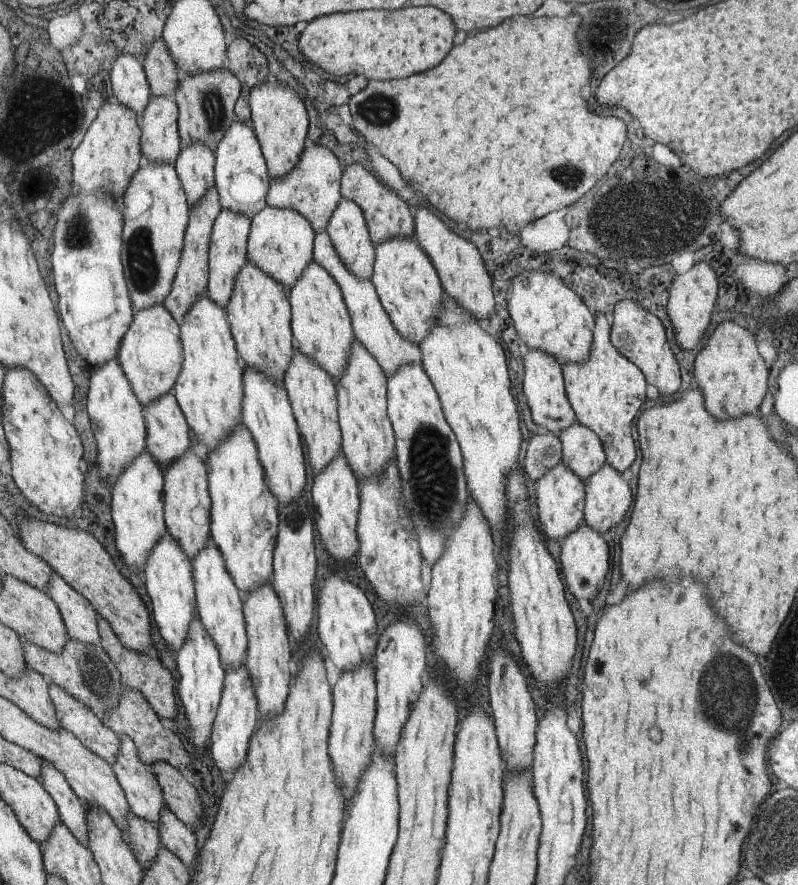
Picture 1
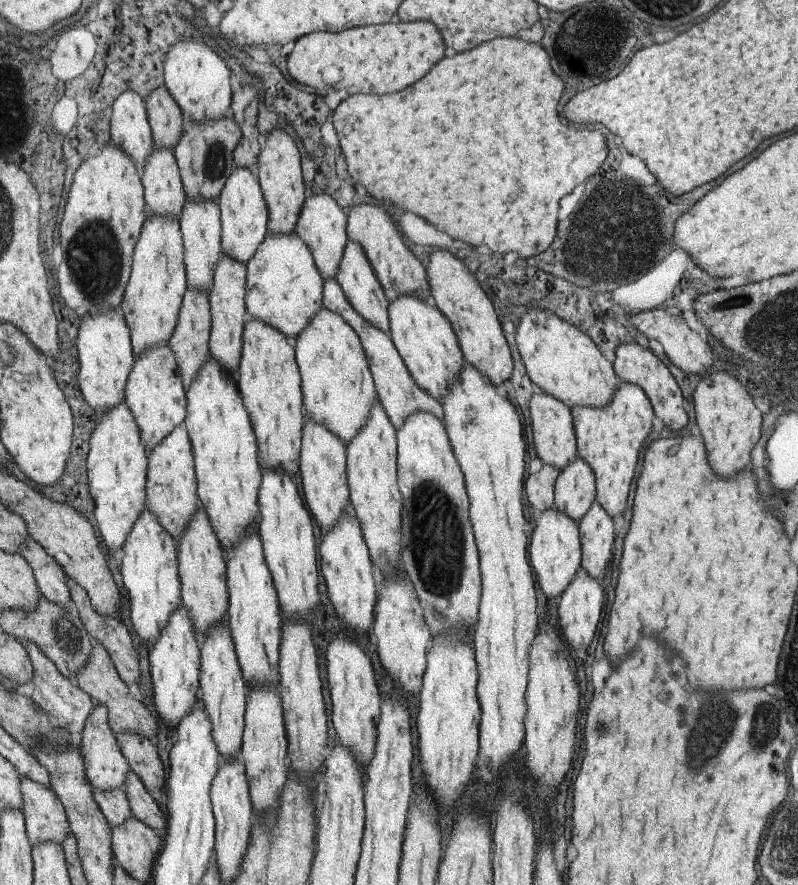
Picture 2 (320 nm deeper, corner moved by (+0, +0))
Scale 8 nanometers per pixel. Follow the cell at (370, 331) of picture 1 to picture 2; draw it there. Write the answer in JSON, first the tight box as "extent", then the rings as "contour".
{"extent":[324,279,444,429],"contour":[[[326,279],[325,281],[324,308],[329,312],[339,315],[341,320],[347,322],[353,329],[353,332],[356,332],[356,335],[360,337],[360,343],[363,345],[364,352],[367,354],[368,367],[371,369],[372,379],[376,387],[376,398],[393,426],[399,429],[404,423],[404,420],[415,411],[431,413],[444,424],[443,406],[412,379],[410,372],[404,364],[403,358],[396,351],[396,347],[389,336],[383,331],[367,324],[351,308],[351,305],[345,300],[341,287],[336,283],[335,279]]]}

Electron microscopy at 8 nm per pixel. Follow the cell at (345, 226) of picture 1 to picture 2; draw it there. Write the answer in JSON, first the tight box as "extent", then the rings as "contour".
{"extent":[334,241,390,336],"contour":[[[348,241],[344,244],[343,258],[340,260],[339,271],[334,276],[336,283],[341,287],[345,300],[351,308],[373,328],[383,331],[387,336],[390,334],[388,323],[388,301],[368,263],[362,248],[354,242]]]}

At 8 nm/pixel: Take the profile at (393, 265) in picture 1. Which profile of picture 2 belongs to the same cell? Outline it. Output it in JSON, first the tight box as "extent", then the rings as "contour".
{"extent":[387,295,464,404],"contour":[[[403,295],[389,302],[387,307],[389,338],[396,351],[416,384],[441,404],[448,388],[458,380],[464,364],[452,325],[431,302],[421,301],[417,297]]]}

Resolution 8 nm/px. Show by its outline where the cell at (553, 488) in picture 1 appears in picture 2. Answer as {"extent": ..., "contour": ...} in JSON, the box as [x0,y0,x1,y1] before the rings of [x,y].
{"extent":[529,508,580,598],"contour":[[[555,508],[545,509],[535,515],[535,527],[529,540],[529,564],[537,586],[547,598],[557,598],[570,583],[580,567],[580,542],[578,525],[565,513]]]}

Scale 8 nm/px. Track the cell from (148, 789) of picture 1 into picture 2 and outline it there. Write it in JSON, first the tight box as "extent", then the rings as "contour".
{"extent":[77,701,129,791],"contour":[[[93,701],[91,714],[89,714],[85,727],[77,738],[80,755],[84,757],[87,780],[92,784],[92,788],[97,791],[122,788],[129,772],[128,762],[124,759],[120,748],[117,748],[118,742],[115,742],[115,738],[111,734],[112,730],[107,728],[108,720],[105,720],[105,707],[106,705],[103,703]]]}

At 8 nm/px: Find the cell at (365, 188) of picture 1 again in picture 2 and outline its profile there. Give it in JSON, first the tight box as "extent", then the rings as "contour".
{"extent":[347,200,430,302],"contour":[[[356,200],[349,211],[347,230],[348,240],[362,248],[388,302],[403,295],[429,302],[430,288],[425,280],[425,270],[413,258],[413,254],[405,248],[399,232],[395,234],[395,226],[391,224],[391,220],[383,208],[366,205]]]}

